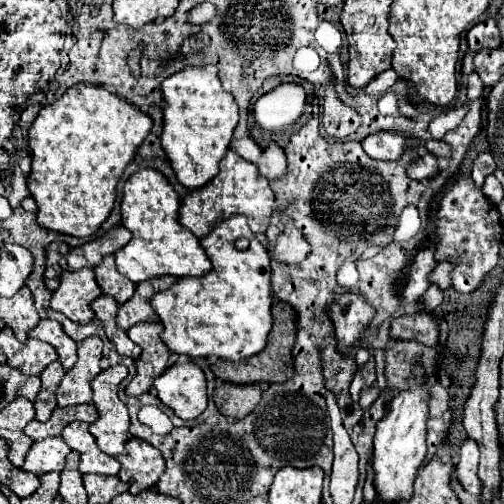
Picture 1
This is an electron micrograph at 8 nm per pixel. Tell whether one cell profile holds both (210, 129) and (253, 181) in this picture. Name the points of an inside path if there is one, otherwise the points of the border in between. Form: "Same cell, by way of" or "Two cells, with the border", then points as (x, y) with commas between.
Two cells, with the border (191, 190), (201, 189), (206, 183), (214, 179), (219, 173), (220, 161), (230, 149)

